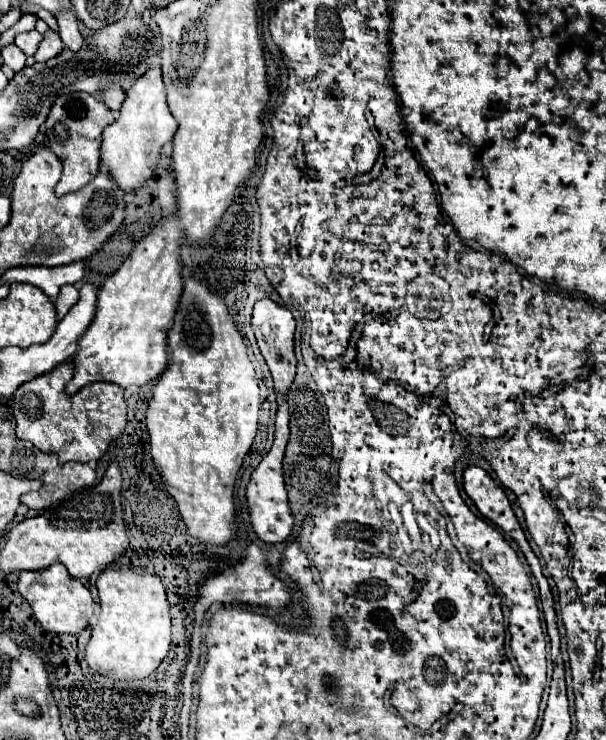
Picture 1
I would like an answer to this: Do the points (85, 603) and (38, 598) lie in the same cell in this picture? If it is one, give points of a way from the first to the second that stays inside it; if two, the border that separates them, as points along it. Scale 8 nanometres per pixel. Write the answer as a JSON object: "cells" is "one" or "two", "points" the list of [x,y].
{"cells":"one","points":[[62,596]]}

